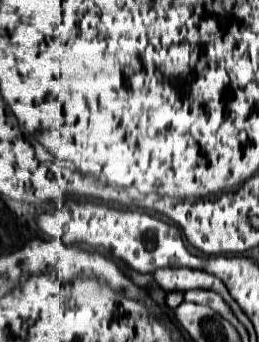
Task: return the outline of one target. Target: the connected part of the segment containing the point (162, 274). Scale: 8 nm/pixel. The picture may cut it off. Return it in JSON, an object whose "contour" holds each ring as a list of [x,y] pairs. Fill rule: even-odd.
{"contour":[[[163,267],[155,271],[155,281],[165,291],[187,291],[187,289],[213,289],[217,291],[227,303],[231,295],[221,279],[215,275],[207,275],[207,271],[189,271],[189,267]]]}

